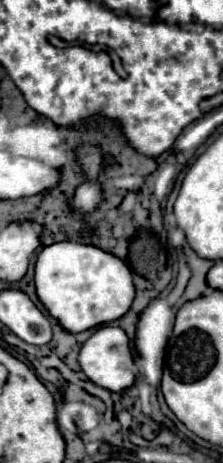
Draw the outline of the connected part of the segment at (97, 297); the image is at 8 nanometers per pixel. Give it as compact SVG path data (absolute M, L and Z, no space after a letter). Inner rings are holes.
M79 242L45 246L35 264L35 286L43 306L69 332L83 332L121 318L135 298L135 286L127 264L97 246Z

